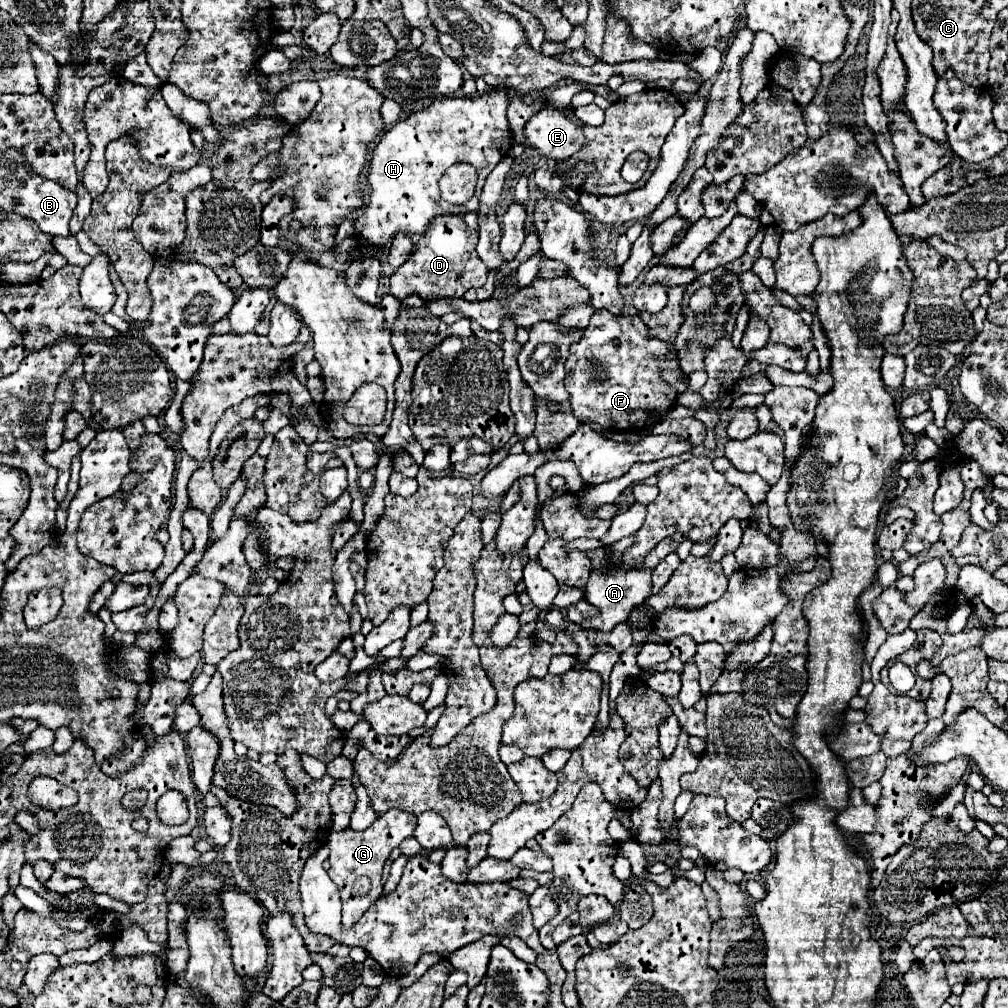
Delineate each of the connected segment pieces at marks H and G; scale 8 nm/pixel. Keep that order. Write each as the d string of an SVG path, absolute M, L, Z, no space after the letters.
M490 90L482 96L476 98L438 98L430 104L430 108L412 112L406 120L396 122L378 142L378 146L372 152L372 162L370 162L370 176L368 176L368 188L370 194L364 204L364 214L354 222L356 226L356 240L358 242L368 242L374 246L382 246L384 242L392 240L396 232L406 232L406 234L422 234L438 214L464 214L468 210L478 210L478 194L474 194L468 202L462 206L452 206L450 202L442 200L440 190L438 190L438 180L442 174L456 162L470 162L476 172L478 180L486 180L486 176L494 170L494 166L510 152L512 148L512 136L506 120L506 108L508 108L508 94L506 90Z
M390 810L384 816L378 816L374 820L372 826L368 826L362 832L356 830L342 830L342 832L332 832L328 836L328 848L330 848L330 878L332 882L340 888L340 898L342 898L342 924L344 928L352 928L354 922L358 922L358 918L364 914L364 910L368 910L370 904L374 904L374 900L378 900L378 896L382 894L382 868L384 862L388 860L390 852L400 846L400 842L408 836L412 836L416 828L416 816L414 814L406 814L406 812L398 812L398 810Z

